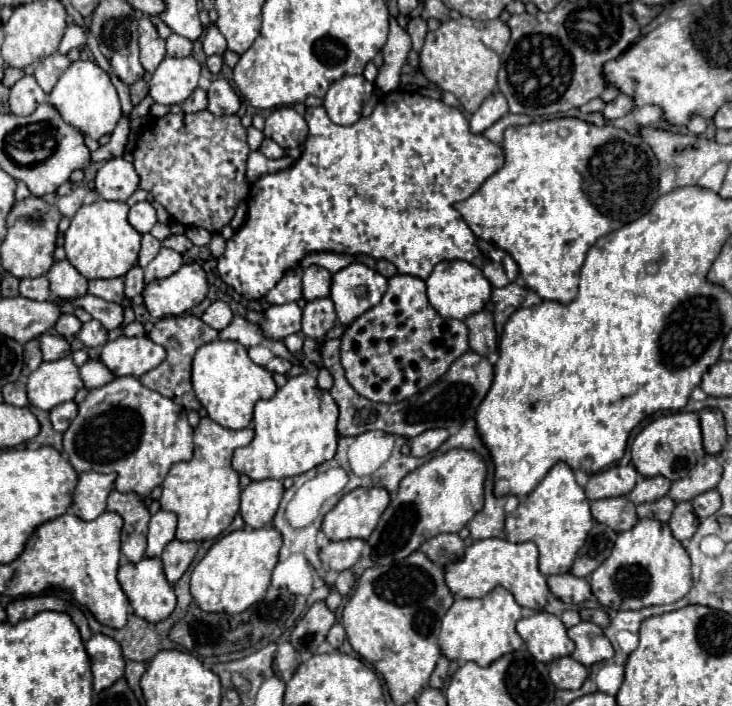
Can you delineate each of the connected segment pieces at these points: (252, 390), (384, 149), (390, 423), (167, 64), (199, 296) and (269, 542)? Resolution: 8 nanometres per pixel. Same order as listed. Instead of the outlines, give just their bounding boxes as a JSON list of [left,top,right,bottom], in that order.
[[192,340,276,430],[218,90,518,298],[320,340,494,438],[150,56,200,104],[142,264,208,318],[190,528,282,614]]

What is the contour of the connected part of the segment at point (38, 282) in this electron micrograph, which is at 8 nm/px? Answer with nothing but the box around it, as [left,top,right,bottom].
[20,276,48,300]

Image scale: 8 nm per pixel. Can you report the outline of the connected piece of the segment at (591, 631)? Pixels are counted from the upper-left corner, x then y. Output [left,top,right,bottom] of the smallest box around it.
[568,622,614,668]

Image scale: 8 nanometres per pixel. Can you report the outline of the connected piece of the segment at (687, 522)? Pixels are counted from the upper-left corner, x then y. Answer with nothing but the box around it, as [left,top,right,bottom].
[668,502,698,540]

